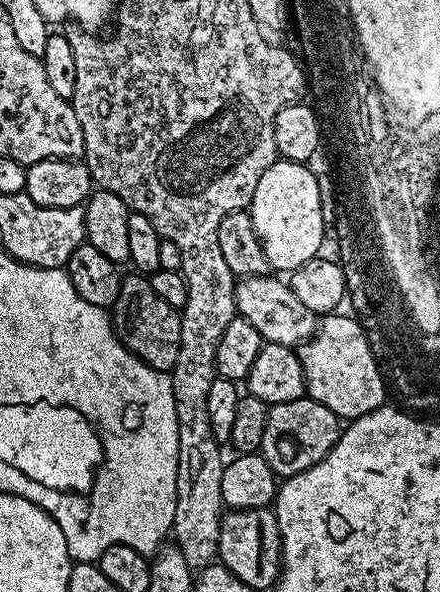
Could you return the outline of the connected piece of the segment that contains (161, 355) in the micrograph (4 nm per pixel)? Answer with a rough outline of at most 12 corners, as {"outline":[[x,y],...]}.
{"outline":[[149,277],[122,278],[112,325],[126,349],[166,372],[182,320]]}

